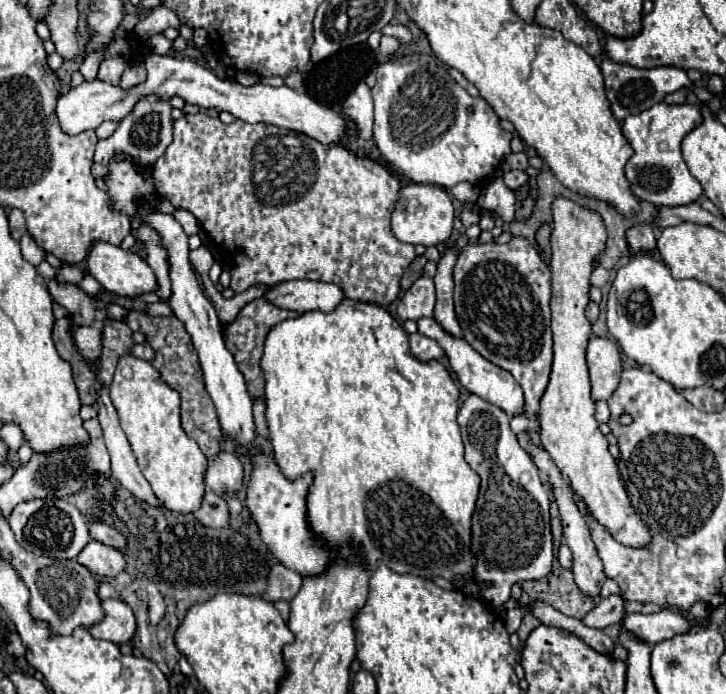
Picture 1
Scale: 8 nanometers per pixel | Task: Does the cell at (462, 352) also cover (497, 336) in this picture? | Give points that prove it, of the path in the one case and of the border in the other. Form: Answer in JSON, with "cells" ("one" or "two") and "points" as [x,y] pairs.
{"cells":"two","points":[[464,338],[484,359],[488,359],[494,365],[498,365],[498,367],[511,373],[514,379],[522,386],[525,397],[523,412]]}

